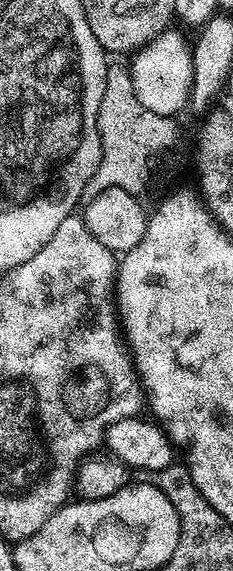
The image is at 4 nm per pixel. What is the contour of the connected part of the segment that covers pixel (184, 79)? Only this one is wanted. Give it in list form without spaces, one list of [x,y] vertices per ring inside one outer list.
[[[165,30],[144,45],[131,57],[130,71],[132,73],[132,85],[134,94],[138,94],[138,102],[146,106],[148,110],[154,110],[154,114],[175,117],[176,112],[183,110],[192,100],[192,44],[184,41],[184,36],[180,32]]]

